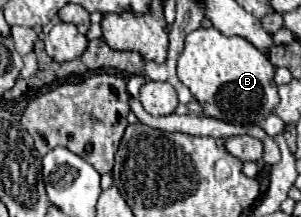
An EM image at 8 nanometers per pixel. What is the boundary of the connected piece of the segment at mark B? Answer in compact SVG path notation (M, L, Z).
M198 28L186 36L184 52L178 58L178 78L184 86L190 88L194 98L202 104L204 114L230 122L260 122L266 118L272 108L278 104L276 82L274 82L274 66L270 60L254 48L248 40L240 36L224 36L216 28Z

